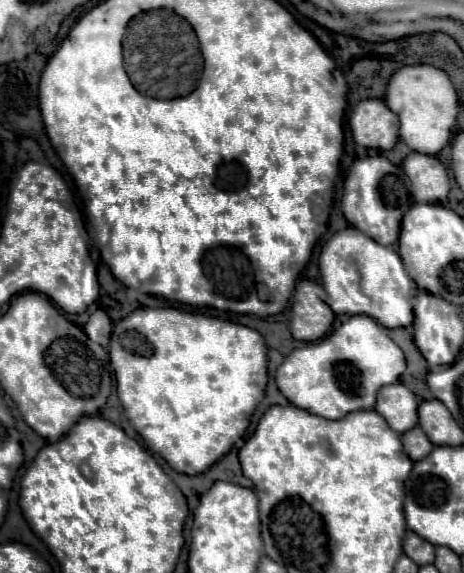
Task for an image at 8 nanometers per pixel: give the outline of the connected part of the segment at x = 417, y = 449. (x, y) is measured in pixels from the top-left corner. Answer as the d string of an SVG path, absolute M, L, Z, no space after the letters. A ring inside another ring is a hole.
M420 426L408 430L402 434L402 444L404 444L404 450L406 454L416 462L416 460L422 460L424 456L428 456L428 452L434 448L432 442L426 438L426 434L422 432Z

